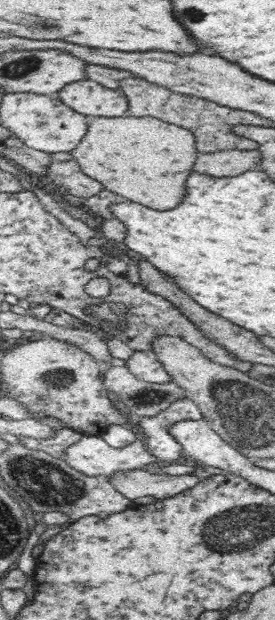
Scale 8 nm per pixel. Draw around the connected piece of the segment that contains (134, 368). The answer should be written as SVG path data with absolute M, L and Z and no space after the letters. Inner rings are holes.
M151 349L134 350L131 357L123 361L123 364L135 377L146 382L163 383L171 378Z

